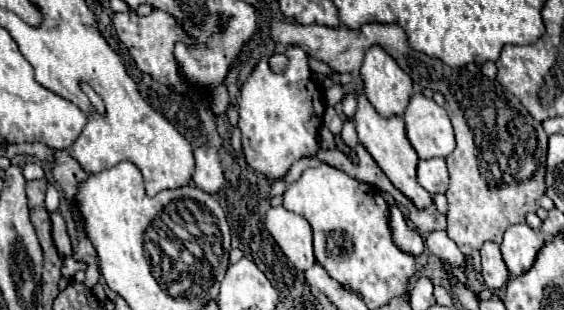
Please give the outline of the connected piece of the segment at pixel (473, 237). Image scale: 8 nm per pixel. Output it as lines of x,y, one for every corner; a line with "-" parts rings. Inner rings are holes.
274,18
268,34
274,42
302,46
310,56
326,62
336,72
352,72
354,76
358,76
366,50
380,44
414,82
446,98
444,108
452,120
458,142
456,150
446,158
450,170
446,232
466,256
472,250
480,250
486,240
500,244
508,226
524,222
526,214
538,210
536,200
546,192
548,134
498,80
490,80
482,72
472,74
450,68
438,58
412,50
406,32
398,24
364,24
358,30
350,30
346,26
304,26

